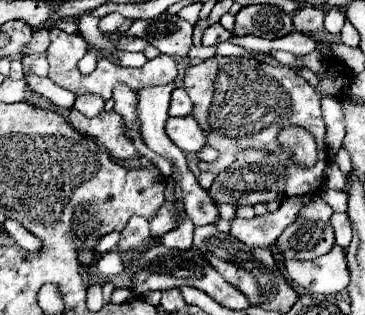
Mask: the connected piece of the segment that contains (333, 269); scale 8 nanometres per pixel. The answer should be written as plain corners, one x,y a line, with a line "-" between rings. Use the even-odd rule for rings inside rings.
333,246
331,252
311,262
285,260
287,276
309,294
337,294
349,284
345,252
343,246

